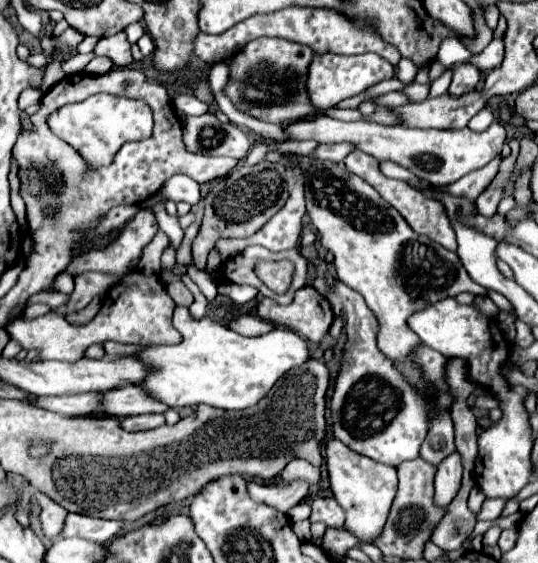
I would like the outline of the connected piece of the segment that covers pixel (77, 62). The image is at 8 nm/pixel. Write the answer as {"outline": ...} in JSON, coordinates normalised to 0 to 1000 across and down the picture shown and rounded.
{"outline":[[[136,94],[125,108],[117,108],[117,126],[125,133],[139,133],[139,130],[151,130],[158,123],[158,115],[177,101],[177,94],[162,94],[162,98],[151,98],[151,94]]]}

